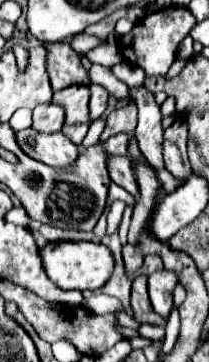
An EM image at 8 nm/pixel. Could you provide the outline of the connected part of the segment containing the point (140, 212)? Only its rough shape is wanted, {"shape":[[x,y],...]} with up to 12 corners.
{"shape":[[129,143],[129,153],[141,159],[137,165],[139,199],[133,209],[127,242],[135,245],[147,215],[151,215],[159,183],[153,167]]}

